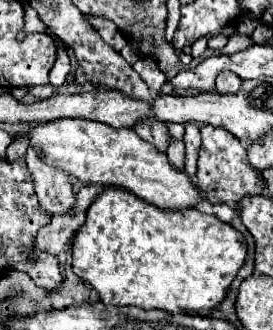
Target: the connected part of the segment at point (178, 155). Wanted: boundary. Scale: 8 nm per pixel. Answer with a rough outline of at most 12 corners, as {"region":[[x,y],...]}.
{"region":[[172,138],[166,154],[176,170],[184,170],[184,142]]}

